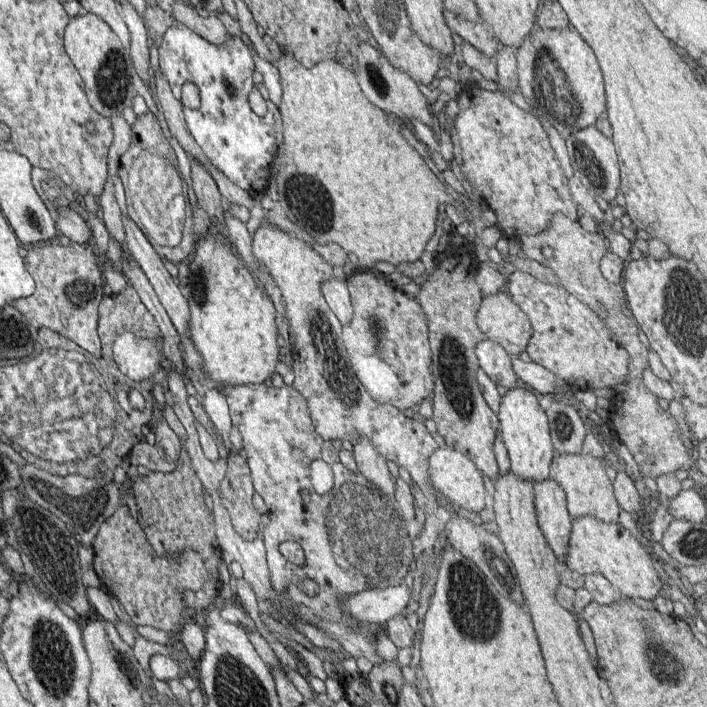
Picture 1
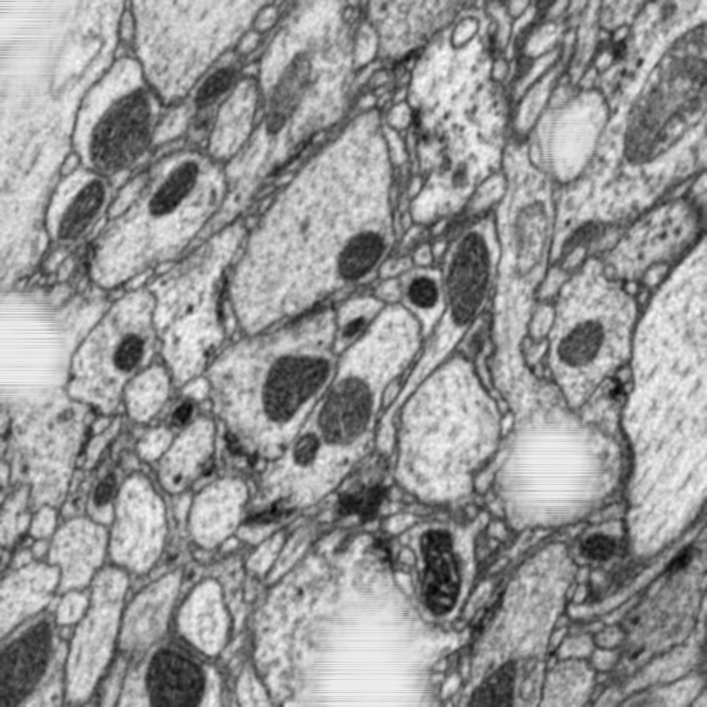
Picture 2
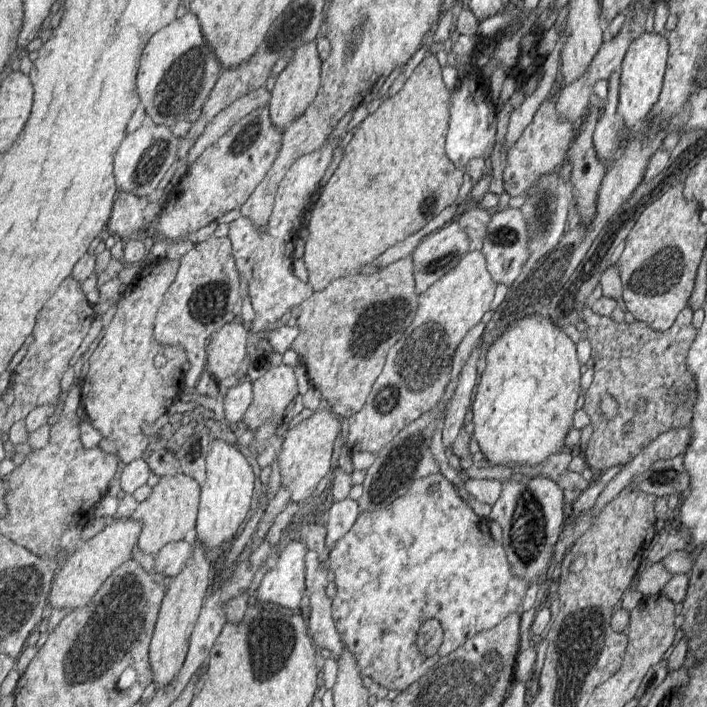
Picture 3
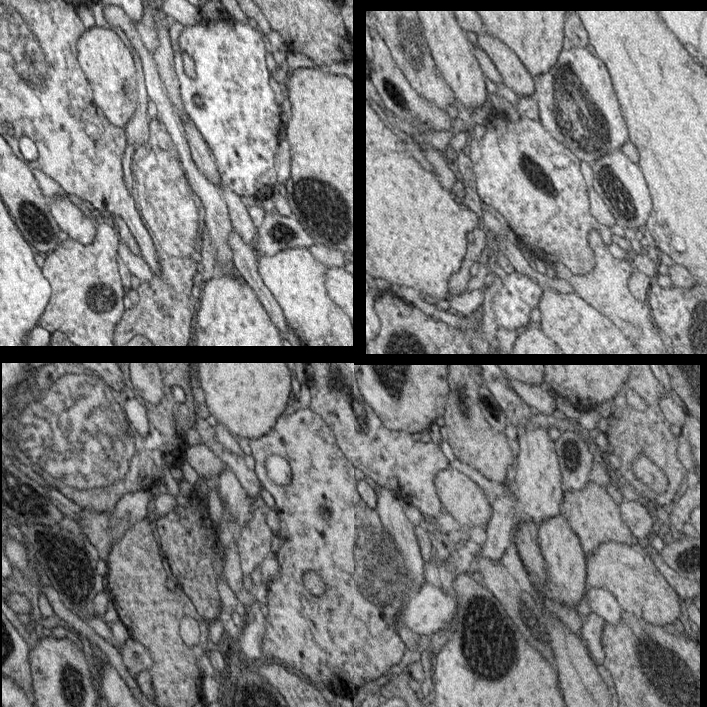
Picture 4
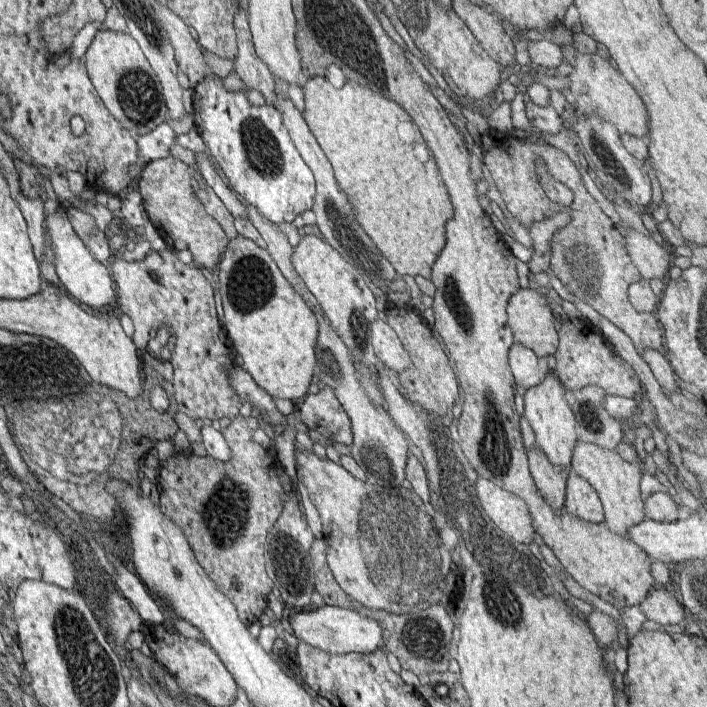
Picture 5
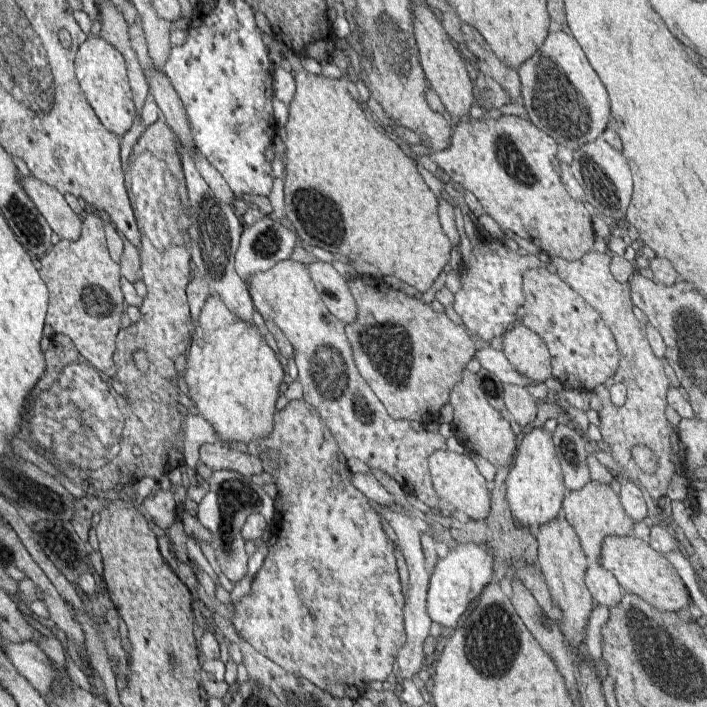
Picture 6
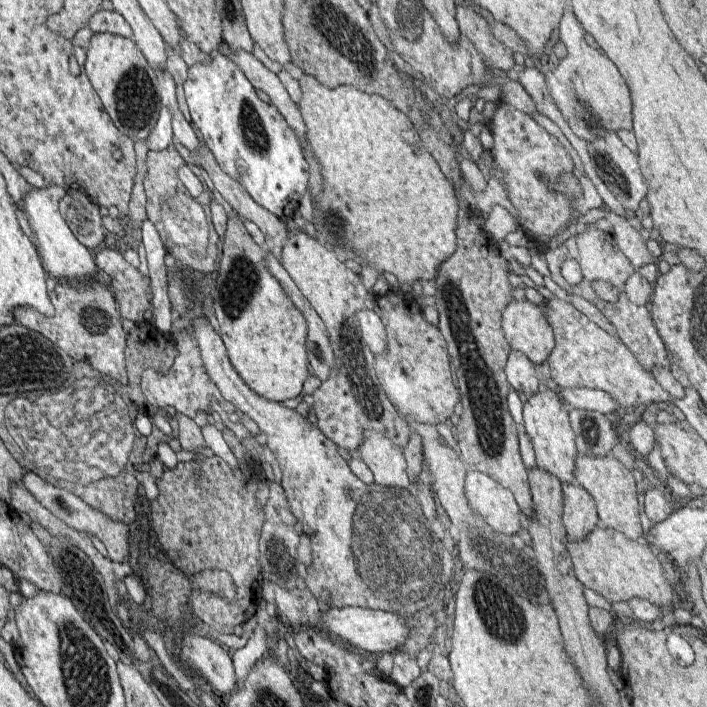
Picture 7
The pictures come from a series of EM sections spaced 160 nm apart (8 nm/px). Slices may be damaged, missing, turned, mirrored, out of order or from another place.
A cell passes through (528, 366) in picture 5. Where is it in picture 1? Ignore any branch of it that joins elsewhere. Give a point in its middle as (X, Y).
(493, 359)

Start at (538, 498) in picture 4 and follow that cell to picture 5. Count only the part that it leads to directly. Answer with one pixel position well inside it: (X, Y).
(546, 407)

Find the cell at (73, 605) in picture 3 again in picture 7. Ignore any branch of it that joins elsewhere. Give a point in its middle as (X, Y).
(605, 560)

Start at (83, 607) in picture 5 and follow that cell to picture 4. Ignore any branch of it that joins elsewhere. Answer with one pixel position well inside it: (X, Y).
(66, 695)

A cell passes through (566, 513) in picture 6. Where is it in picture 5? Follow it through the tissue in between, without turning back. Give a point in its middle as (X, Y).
(618, 483)

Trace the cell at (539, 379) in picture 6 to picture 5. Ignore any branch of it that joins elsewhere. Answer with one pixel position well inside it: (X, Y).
(532, 321)

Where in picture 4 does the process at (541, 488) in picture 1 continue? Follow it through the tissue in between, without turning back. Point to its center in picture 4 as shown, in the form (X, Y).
(566, 562)

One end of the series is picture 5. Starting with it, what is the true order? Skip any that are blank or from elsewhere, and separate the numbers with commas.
5, 7, 1, 4, 6, 2, 3

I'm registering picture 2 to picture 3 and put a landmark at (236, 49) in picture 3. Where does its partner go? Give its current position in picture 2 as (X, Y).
(176, 97)

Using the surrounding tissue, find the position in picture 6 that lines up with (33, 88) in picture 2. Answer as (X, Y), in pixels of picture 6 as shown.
(646, 60)

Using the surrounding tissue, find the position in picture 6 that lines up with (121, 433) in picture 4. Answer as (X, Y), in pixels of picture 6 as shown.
(120, 424)

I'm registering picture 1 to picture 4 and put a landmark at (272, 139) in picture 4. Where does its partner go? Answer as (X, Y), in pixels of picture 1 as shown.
(254, 129)

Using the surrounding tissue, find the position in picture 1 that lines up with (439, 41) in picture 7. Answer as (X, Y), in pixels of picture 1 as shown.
(422, 25)

